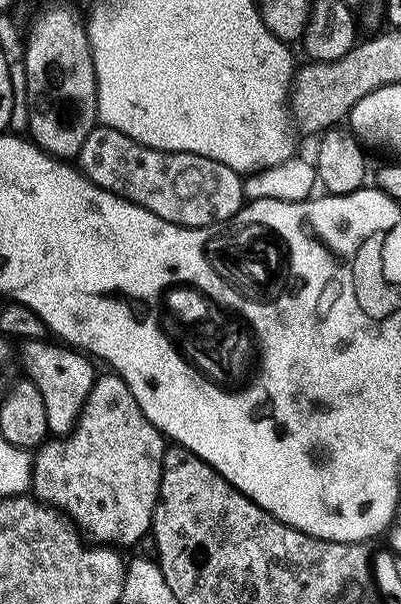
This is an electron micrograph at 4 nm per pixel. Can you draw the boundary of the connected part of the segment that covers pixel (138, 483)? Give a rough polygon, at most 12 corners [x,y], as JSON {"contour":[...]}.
{"contour":[[115,373],[33,459],[98,544],[150,534],[161,432]]}

